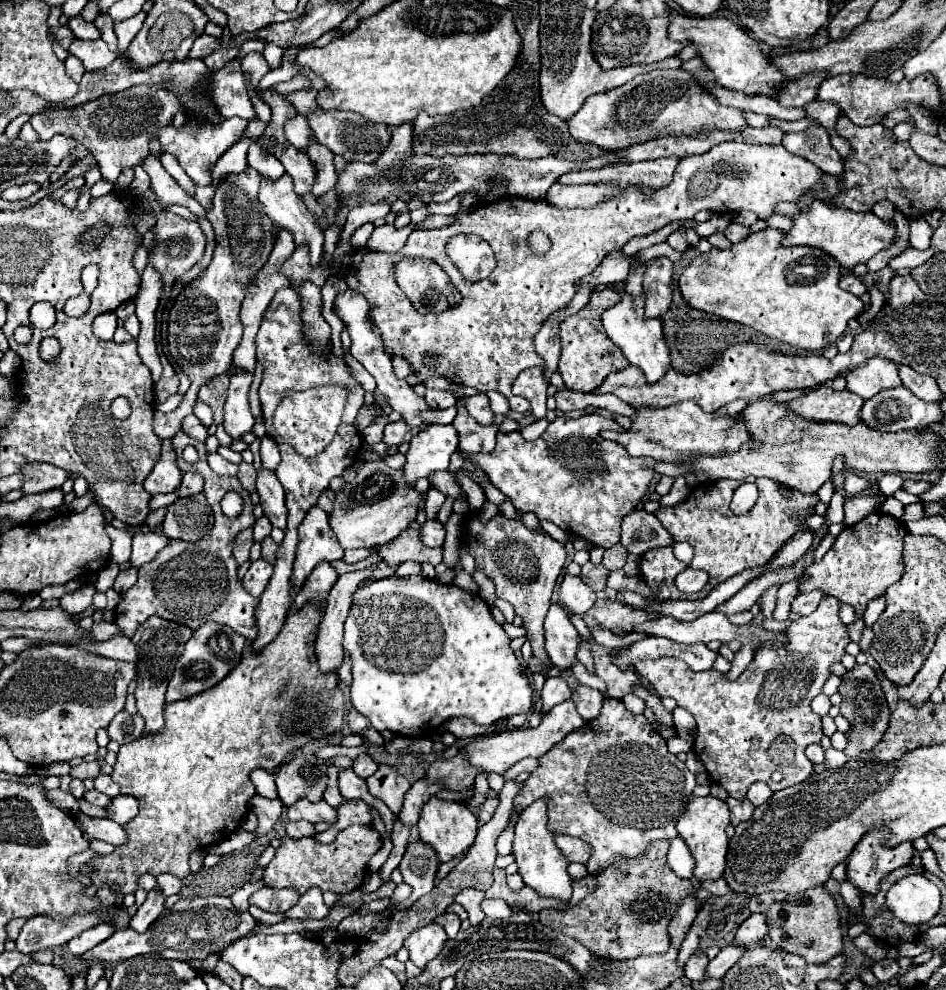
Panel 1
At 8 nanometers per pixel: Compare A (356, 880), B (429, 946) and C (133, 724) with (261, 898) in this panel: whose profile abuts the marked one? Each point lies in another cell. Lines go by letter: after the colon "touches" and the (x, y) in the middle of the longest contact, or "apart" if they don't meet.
A: touches (284, 887)
B: apart
C: apart

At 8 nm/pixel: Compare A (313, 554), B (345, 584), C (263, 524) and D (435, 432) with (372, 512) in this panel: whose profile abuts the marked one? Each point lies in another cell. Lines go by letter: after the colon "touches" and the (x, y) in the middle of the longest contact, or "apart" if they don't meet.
A: touches (334, 534)
B: apart
C: apart
D: touches (405, 479)

